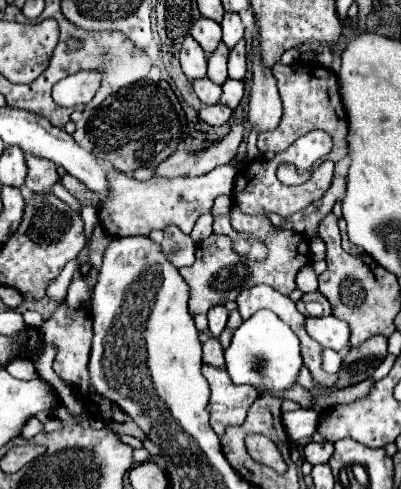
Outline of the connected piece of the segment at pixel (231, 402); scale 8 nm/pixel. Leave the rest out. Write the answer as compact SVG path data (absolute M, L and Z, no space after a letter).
M202 365L202 375L206 377L210 385L210 401L208 401L208 413L210 413L210 427L218 437L224 435L224 429L228 425L242 425L246 419L248 407L258 397L258 391L248 385L236 387L230 379L224 367L212 367Z

